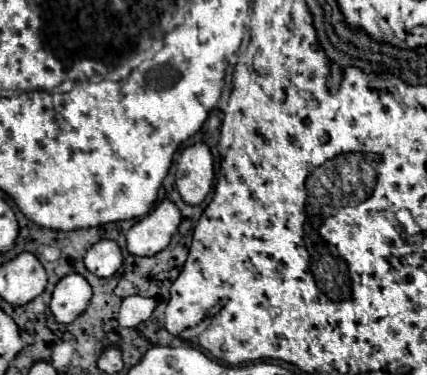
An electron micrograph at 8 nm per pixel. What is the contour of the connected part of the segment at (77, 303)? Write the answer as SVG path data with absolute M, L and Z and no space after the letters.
M70 273L56 283L50 301L50 311L58 323L72 323L86 309L90 297L90 283L80 273Z

